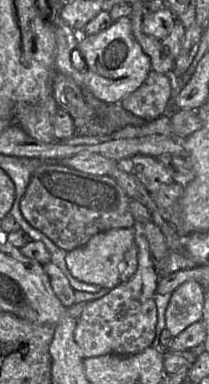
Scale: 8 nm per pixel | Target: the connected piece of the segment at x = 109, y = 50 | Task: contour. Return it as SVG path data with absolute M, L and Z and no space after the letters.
M122 17L102 32L87 36L79 42L79 49L87 63L85 87L106 103L119 103L138 89L151 71L151 61L132 32L131 18Z

